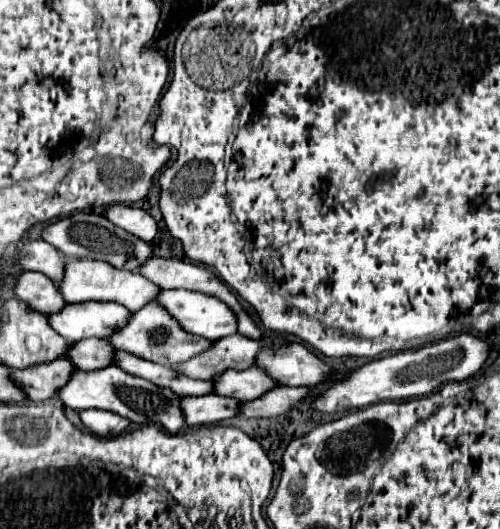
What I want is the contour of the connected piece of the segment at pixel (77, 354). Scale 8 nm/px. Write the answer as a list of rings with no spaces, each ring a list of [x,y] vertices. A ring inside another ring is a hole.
[[[86,338],[84,342],[72,342],[72,350],[68,350],[68,358],[78,370],[98,370],[112,362],[112,346],[102,342],[100,338]]]

